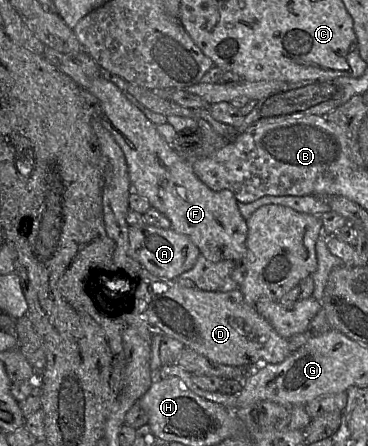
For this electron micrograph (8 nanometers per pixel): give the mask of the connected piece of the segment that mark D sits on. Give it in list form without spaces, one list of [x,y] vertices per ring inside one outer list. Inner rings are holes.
[[[149,271],[141,273],[140,286],[137,285],[121,281],[121,287],[130,289],[130,303],[135,298],[140,301],[138,315],[145,318],[153,331],[180,341],[212,362],[249,367],[252,372],[262,364],[280,363],[290,354],[288,339],[281,337],[254,306],[245,302],[239,289],[217,292],[184,287],[176,279],[155,276]]]

